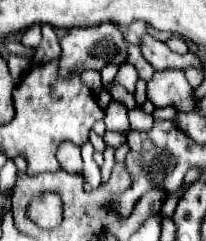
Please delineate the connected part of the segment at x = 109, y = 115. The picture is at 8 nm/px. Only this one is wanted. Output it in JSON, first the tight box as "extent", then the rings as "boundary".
{"extent":[104,99,128,131],"boundary":[[[112,99],[104,109],[104,123],[110,131],[126,131],[128,125],[128,107],[122,101]]]}

